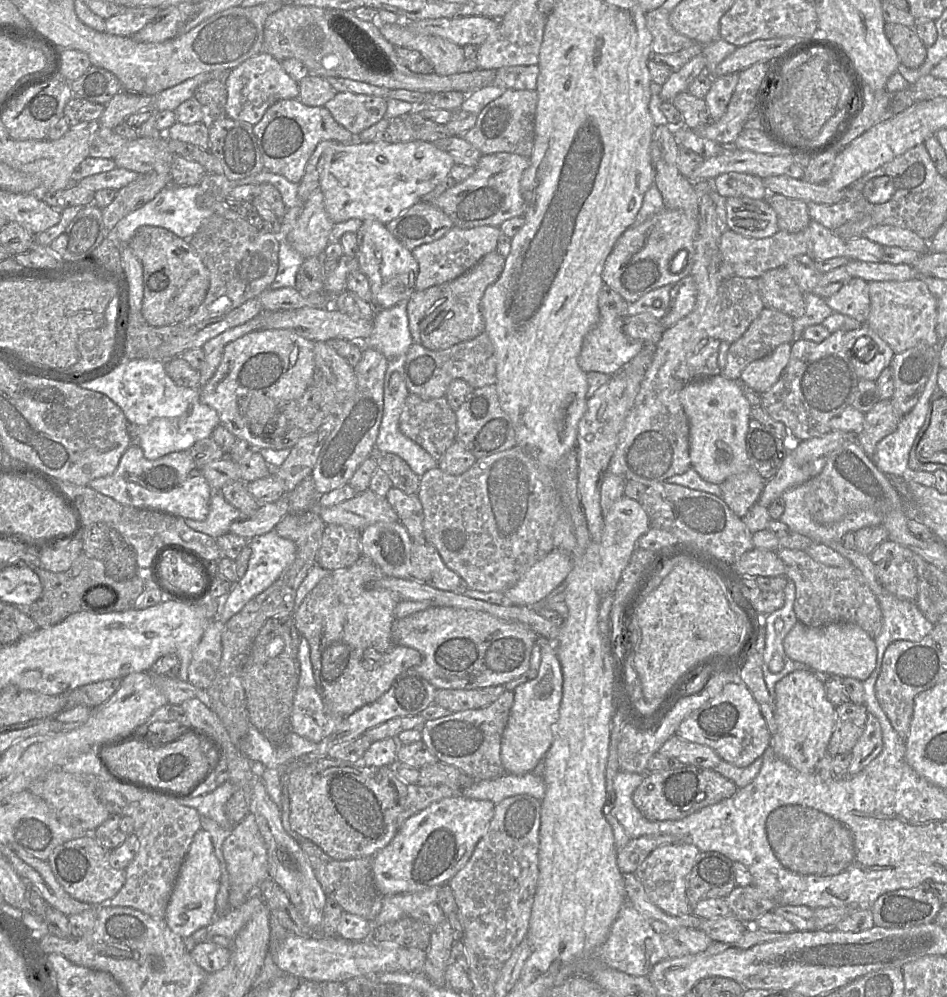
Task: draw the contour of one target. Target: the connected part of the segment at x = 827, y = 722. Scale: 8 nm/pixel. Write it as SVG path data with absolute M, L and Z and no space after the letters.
M809 668L786 675L775 685L775 720L777 731L770 747L775 755L802 773L813 772L827 747L837 721L836 707L826 697L822 676Z

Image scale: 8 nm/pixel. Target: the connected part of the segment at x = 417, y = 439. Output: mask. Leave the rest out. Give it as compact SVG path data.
M409 393L400 414L399 429L406 437L425 449L436 461L439 461L447 448L455 441L456 414L445 396L425 400L416 394Z

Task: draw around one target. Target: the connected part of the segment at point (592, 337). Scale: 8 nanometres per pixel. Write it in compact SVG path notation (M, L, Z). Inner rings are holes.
M601 316L599 322L585 335L578 357L578 364L583 371L602 372L611 376L644 348L642 341L630 339L624 333L624 320L623 316Z

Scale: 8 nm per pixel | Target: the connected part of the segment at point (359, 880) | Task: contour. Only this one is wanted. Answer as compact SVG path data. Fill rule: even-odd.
M293 831L289 834L298 842L327 897L335 899L344 912L358 915L368 921L374 920L382 908L384 896L380 894L374 882L372 857L335 860L313 842Z

